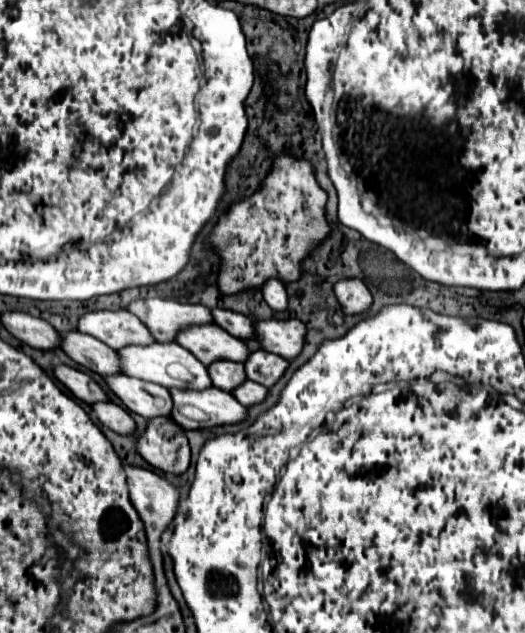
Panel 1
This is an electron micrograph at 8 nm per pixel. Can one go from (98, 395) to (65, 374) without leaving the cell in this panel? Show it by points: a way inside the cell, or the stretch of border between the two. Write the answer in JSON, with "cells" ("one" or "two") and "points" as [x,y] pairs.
{"cells":"one","points":[[92,397]]}

